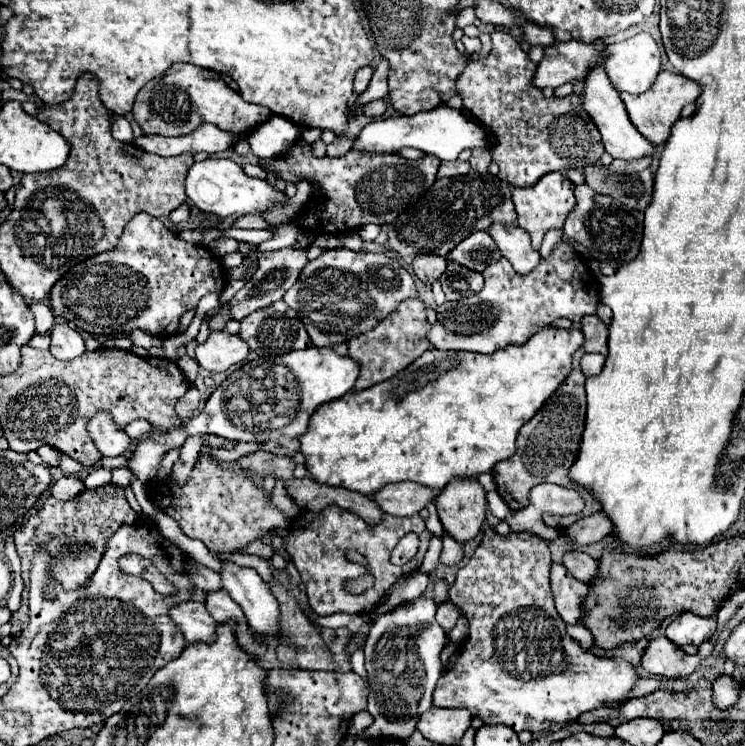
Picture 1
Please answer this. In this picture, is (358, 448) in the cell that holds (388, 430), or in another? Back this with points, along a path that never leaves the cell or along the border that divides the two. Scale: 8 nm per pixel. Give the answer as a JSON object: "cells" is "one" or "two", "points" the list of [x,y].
{"cells":"one","points":[[368,440]]}

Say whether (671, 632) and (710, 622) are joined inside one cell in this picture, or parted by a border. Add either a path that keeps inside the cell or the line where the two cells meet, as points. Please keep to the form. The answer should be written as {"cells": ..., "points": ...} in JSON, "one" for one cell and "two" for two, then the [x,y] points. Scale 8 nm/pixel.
{"cells":"one","points":[[701,623]]}

